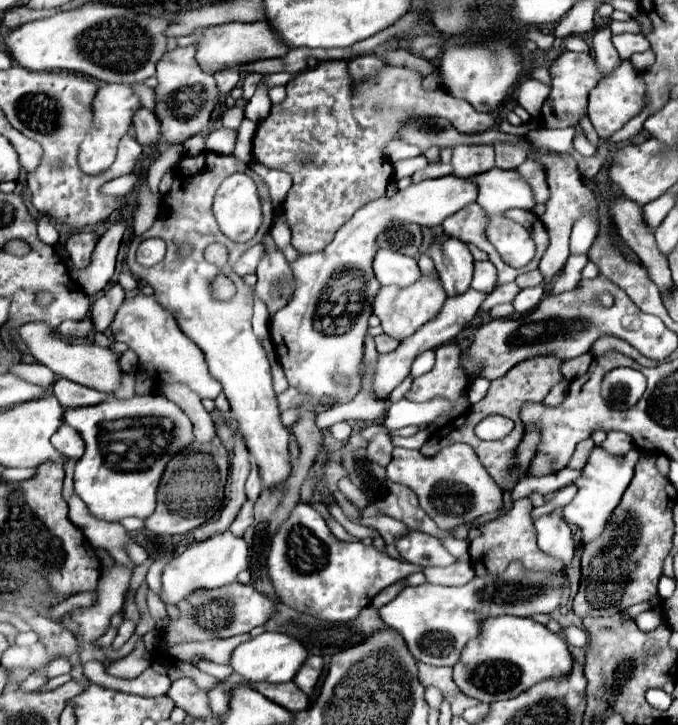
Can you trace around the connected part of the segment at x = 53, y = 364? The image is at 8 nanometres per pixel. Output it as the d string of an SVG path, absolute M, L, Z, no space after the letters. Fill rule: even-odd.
M42 322L24 324L20 326L18 332L22 336L22 342L28 346L30 354L36 358L36 362L46 364L56 376L68 378L72 382L78 382L82 386L106 394L114 394L120 388L120 378L122 378L122 368L118 364L120 356L112 348L102 348L96 344L70 344L64 338L50 332L48 326L44 326Z

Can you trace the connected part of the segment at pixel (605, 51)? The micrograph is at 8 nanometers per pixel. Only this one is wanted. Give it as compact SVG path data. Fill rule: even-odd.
M602 26L600 30L596 30L594 38L592 38L592 50L594 50L594 58L596 58L596 64L600 66L602 70L602 78L606 78L614 68L620 66L620 56L616 54L616 48L612 46L610 42L610 28L608 26Z

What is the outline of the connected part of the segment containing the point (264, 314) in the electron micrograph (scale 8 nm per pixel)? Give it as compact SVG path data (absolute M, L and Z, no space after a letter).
M256 298L256 304L254 304L254 318L252 318L252 328L254 332L260 336L260 328L262 326L268 326L268 310L266 306Z

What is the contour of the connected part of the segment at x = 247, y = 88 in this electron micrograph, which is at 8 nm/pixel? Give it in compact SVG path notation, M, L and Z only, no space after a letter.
M250 72L250 74L244 78L244 84L242 84L242 88L244 88L244 100L250 100L250 98L252 98L254 90L256 90L256 86L260 84L262 78L264 78L264 76L258 74L258 72Z

